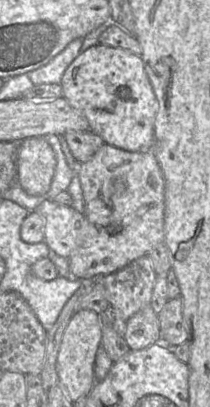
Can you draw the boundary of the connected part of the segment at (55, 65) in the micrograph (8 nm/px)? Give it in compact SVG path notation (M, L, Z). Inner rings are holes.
M83 38L71 41L64 50L44 66L26 73L34 85L59 84L69 65L81 53Z

